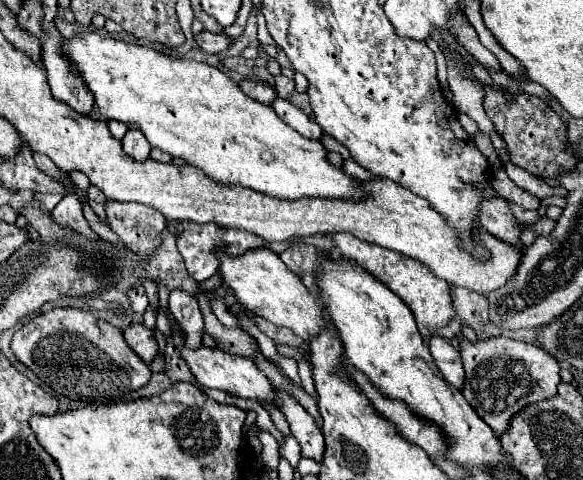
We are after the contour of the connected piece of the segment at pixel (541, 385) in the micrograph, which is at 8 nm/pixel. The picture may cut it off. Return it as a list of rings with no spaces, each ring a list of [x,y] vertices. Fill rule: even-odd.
[[[492,337],[476,343],[462,339],[460,347],[466,369],[462,395],[498,437],[510,429],[512,417],[526,405],[556,395],[556,387],[560,383],[560,365],[552,355],[544,353],[542,347],[508,337]]]

